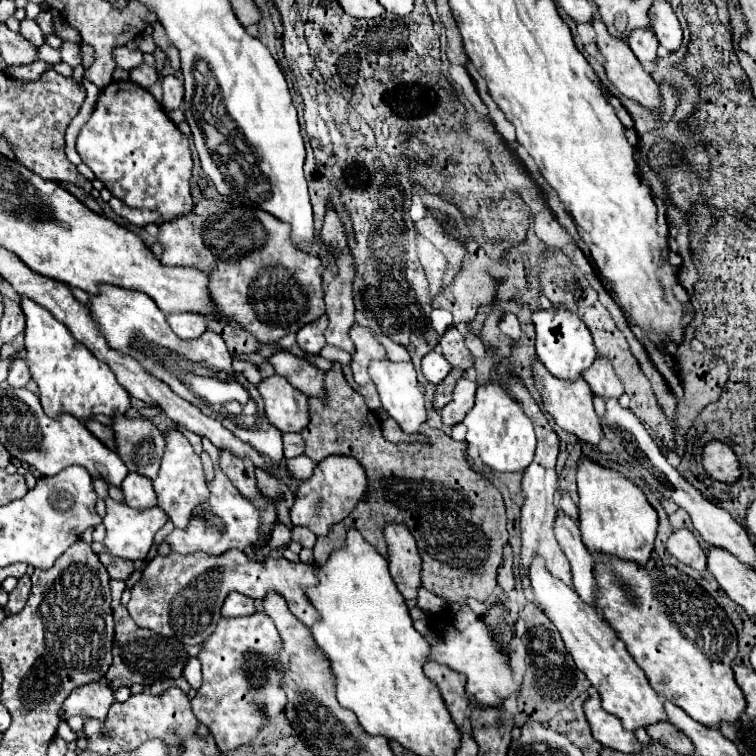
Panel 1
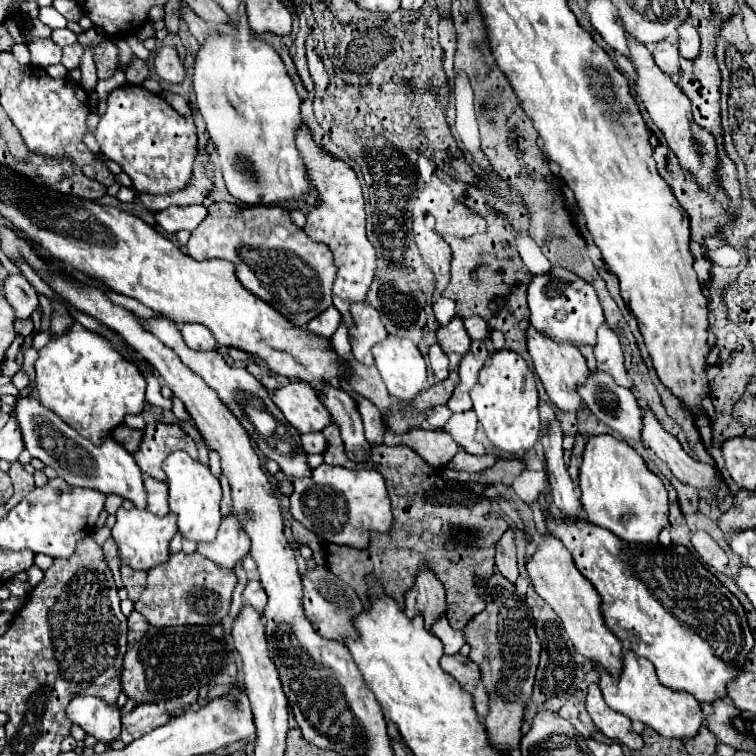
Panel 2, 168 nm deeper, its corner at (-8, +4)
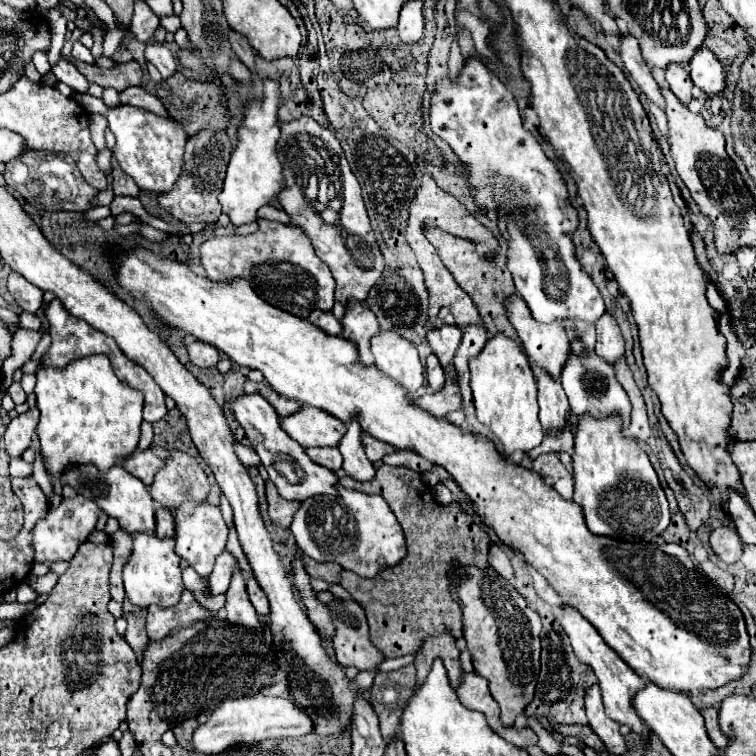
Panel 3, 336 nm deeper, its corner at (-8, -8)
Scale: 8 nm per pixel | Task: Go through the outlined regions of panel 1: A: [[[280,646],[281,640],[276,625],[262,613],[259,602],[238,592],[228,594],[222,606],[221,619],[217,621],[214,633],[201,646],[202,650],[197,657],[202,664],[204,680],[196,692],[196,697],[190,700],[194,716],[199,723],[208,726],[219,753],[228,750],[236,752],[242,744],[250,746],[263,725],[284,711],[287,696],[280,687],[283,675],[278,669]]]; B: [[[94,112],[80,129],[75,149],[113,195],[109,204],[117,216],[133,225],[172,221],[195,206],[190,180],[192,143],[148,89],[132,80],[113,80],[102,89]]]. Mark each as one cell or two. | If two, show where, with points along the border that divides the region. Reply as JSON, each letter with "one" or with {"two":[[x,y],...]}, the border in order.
{"A":{"two":[[260,610],[249,615],[221,617]]},"B":{"two":[[113,197],[119,197],[130,207],[156,210],[160,214],[162,221]]}}

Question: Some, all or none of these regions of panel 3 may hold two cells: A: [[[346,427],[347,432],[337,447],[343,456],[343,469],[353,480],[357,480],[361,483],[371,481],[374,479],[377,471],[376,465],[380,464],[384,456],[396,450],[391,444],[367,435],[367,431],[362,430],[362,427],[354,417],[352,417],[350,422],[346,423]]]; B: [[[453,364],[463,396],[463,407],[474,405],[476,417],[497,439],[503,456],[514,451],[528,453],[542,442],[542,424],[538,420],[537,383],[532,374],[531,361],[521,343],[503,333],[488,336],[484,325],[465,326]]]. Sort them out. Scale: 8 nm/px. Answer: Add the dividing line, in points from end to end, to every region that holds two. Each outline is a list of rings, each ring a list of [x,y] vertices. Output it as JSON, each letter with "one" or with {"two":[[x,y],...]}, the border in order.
{"A":{"two":[[363,431],[360,436],[360,442],[365,456],[376,464]]},"B":{"two":[[489,336],[480,350],[467,361],[468,383],[473,402]]}}

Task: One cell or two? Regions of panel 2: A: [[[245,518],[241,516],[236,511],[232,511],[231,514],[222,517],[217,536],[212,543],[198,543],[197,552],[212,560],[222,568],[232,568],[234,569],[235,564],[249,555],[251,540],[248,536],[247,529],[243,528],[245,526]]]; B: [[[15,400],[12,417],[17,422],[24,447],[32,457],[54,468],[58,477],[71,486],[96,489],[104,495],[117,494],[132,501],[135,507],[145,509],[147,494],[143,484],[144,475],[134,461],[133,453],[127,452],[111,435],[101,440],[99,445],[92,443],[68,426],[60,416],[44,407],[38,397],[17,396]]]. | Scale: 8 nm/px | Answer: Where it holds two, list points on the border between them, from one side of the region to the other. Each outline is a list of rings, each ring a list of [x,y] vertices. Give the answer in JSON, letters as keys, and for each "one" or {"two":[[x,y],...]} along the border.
{"A":"one","B":"one"}

